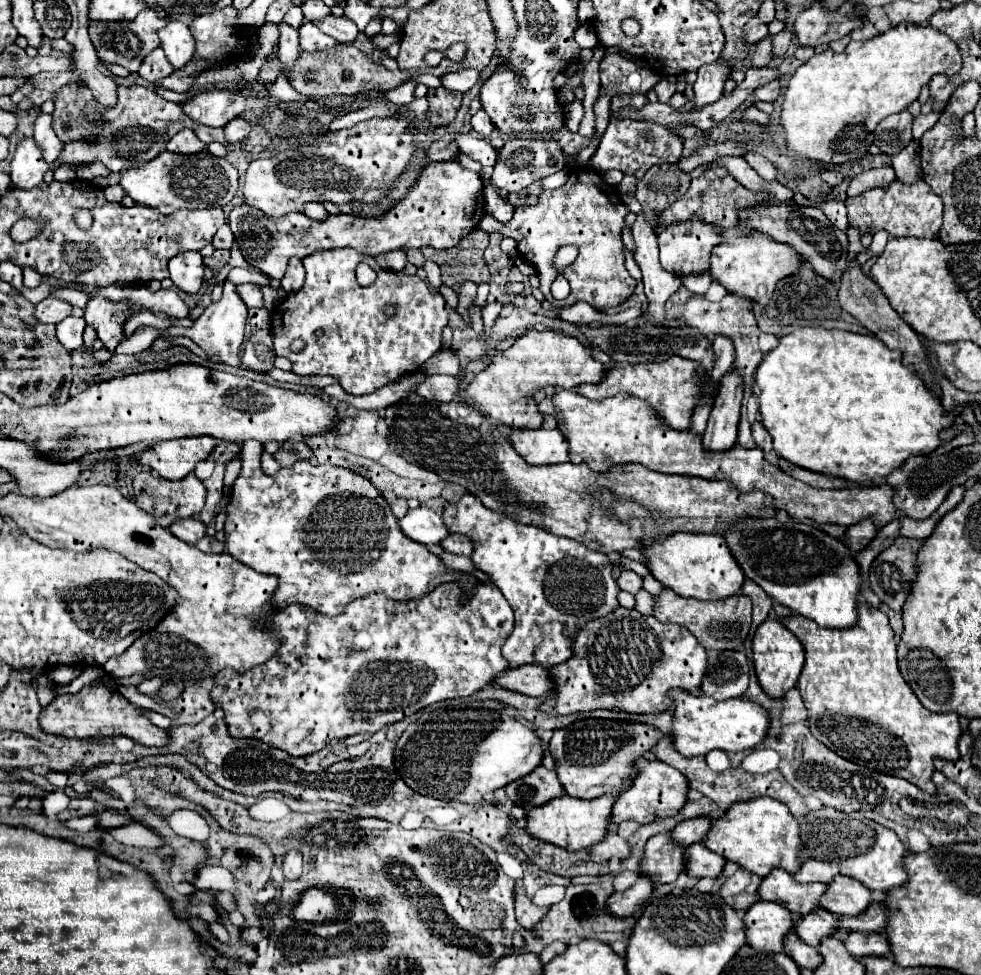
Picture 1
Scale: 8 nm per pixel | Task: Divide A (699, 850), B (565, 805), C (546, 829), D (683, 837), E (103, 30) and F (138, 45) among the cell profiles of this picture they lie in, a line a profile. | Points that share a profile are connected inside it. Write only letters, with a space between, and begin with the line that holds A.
A
B C
D
E F

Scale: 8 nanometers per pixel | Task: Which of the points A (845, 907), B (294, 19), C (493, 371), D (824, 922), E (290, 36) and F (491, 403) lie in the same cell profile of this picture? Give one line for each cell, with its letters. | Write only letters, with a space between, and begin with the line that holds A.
A
B
C F
D
E

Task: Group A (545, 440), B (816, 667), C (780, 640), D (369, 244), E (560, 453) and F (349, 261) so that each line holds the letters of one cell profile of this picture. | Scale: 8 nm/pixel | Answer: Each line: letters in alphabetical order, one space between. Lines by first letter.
A E
B
C
D
F

